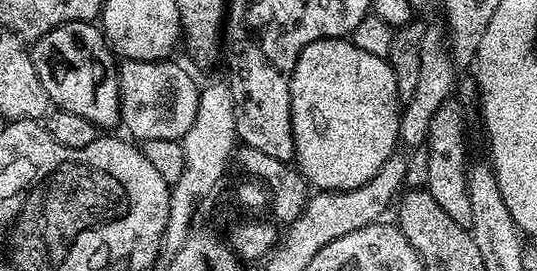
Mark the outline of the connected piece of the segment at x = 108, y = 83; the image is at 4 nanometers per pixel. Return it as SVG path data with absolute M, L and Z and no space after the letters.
M92 21L64 22L54 30L49 30L36 39L37 50L32 51L33 63L37 69L39 80L47 92L50 103L56 109L75 112L75 116L83 116L83 120L91 120L99 128L118 125L121 122L121 80L119 77L119 62L104 34Z

